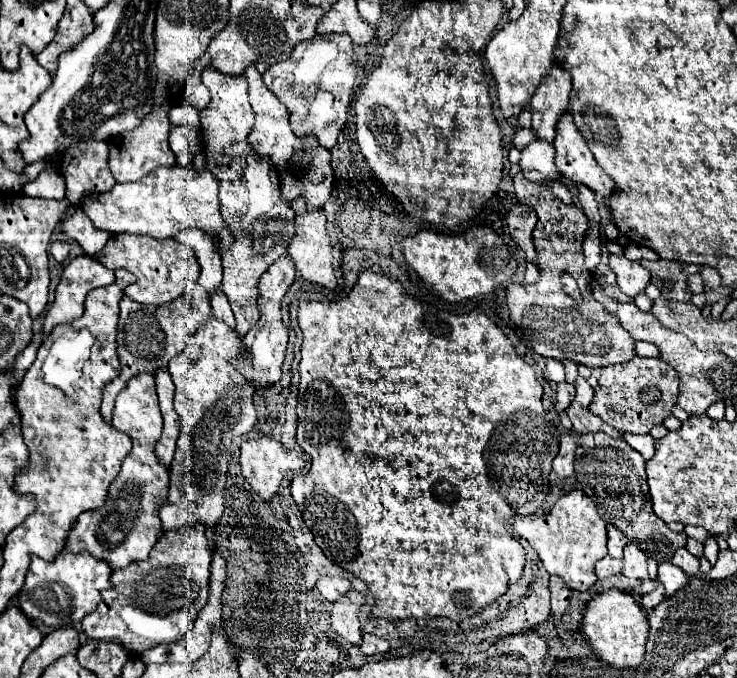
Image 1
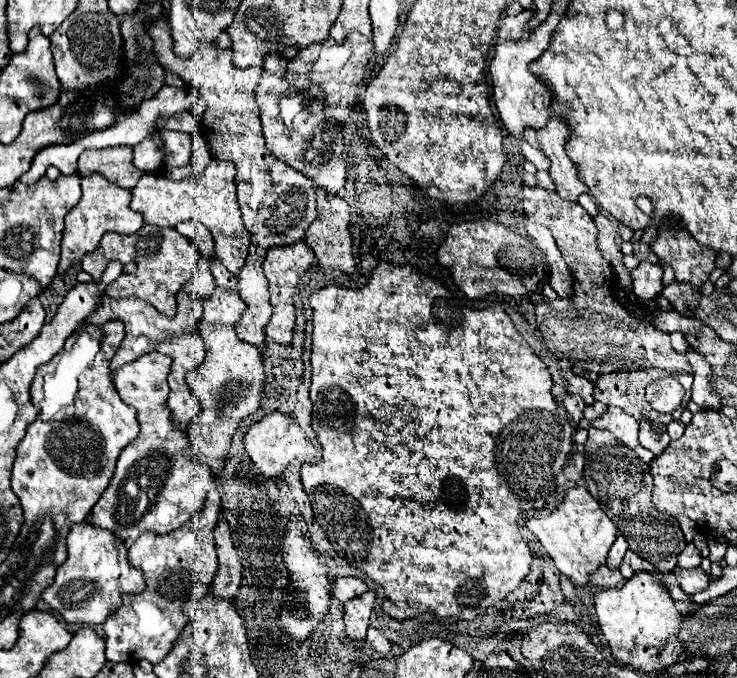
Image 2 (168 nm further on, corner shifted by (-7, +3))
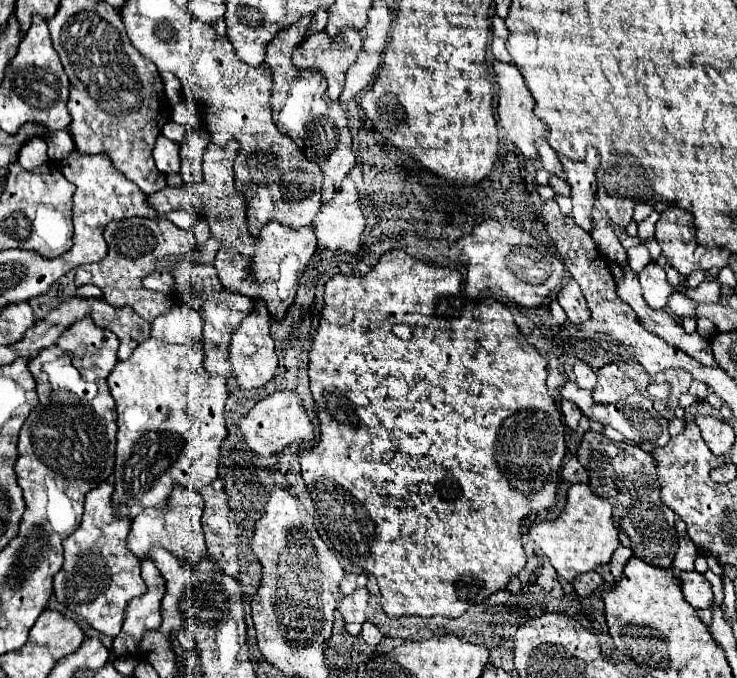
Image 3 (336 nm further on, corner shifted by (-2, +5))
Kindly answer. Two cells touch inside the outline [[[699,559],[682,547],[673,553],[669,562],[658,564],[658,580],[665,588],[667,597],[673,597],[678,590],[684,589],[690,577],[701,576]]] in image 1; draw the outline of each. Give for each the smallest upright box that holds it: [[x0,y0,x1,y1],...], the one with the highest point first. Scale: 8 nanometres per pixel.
[[670,547,701,577],[658,561,690,597]]

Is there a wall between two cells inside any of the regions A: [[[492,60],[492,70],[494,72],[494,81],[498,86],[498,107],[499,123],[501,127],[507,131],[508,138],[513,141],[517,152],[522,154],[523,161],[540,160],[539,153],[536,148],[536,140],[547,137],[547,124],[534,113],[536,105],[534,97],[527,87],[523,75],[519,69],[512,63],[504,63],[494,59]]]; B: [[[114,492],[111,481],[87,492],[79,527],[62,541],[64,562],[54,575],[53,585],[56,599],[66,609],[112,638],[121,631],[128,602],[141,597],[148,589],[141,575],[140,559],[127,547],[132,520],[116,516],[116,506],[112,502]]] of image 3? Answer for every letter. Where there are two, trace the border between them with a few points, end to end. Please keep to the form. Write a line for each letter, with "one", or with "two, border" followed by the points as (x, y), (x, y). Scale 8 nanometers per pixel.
A: one
B: one

